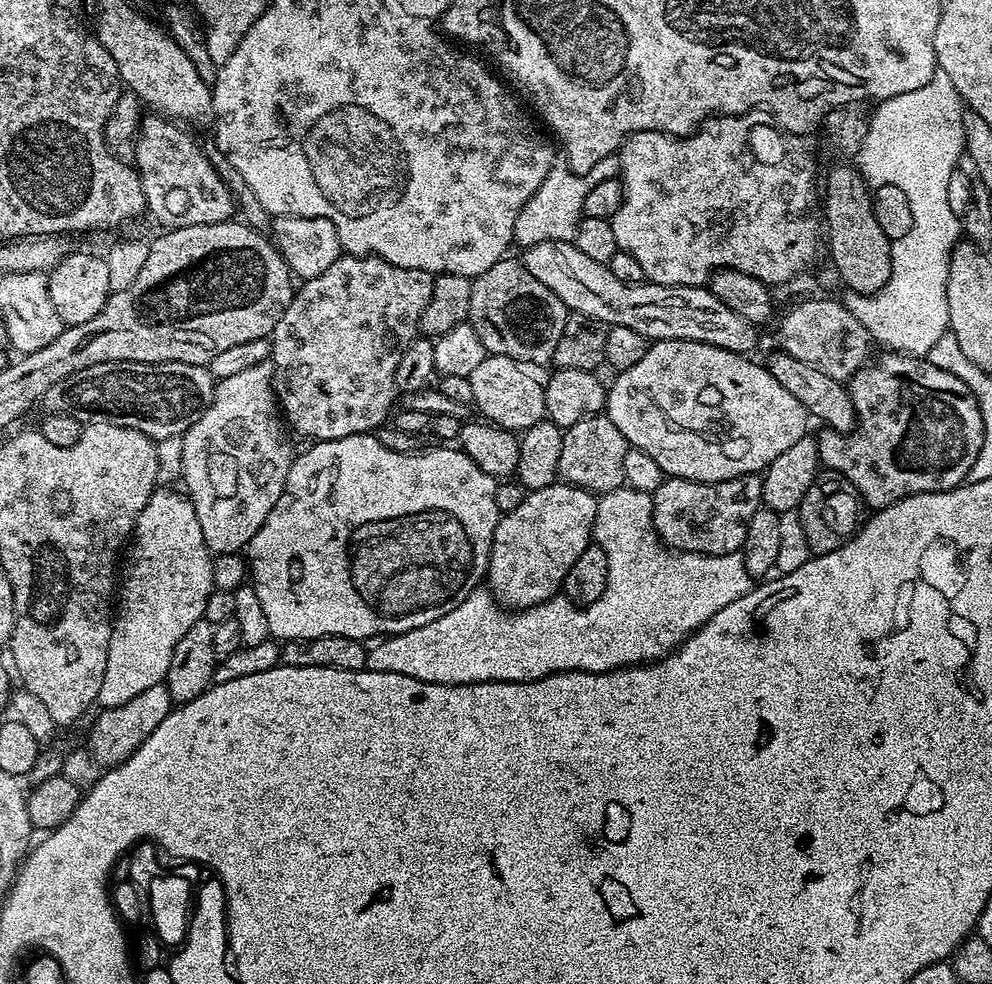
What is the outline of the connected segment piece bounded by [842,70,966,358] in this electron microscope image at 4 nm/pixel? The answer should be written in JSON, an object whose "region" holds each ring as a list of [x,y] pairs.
{"region":[[[937,71],[930,78],[930,82],[926,82],[926,86],[918,86],[918,90],[910,90],[910,94],[898,94],[889,100],[881,100],[875,105],[876,113],[871,114],[868,121],[868,129],[866,130],[865,141],[862,142],[861,148],[854,155],[855,167],[860,169],[860,174],[864,181],[872,188],[877,188],[883,184],[890,186],[898,186],[898,190],[902,190],[902,194],[906,194],[906,199],[910,201],[910,211],[914,214],[914,224],[910,226],[910,234],[904,235],[902,238],[892,241],[892,269],[890,270],[890,282],[886,286],[882,286],[882,290],[878,290],[874,294],[867,296],[866,294],[858,294],[857,292],[845,291],[842,296],[842,303],[846,306],[846,310],[850,310],[850,314],[854,314],[854,318],[858,318],[858,322],[862,322],[862,326],[868,331],[869,337],[873,341],[876,340],[880,344],[885,344],[885,349],[894,352],[903,352],[910,356],[927,357],[928,351],[938,338],[941,338],[944,332],[949,331],[948,327],[948,307],[946,306],[946,282],[950,274],[950,258],[952,251],[956,249],[958,241],[962,236],[962,220],[952,209],[952,204],[948,201],[948,183],[952,180],[952,172],[957,171],[958,165],[961,163],[964,151],[964,114],[966,105],[961,100],[958,90],[954,90],[954,82],[950,82],[950,78],[946,78],[946,74]]]}

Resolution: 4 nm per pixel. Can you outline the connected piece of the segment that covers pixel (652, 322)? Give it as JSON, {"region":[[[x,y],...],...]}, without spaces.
{"region":[[[571,240],[538,242],[534,246],[523,249],[522,263],[526,266],[526,270],[530,270],[530,274],[534,274],[534,278],[538,278],[538,282],[542,282],[542,286],[546,286],[546,290],[554,290],[554,294],[562,298],[569,313],[589,316],[605,326],[630,326],[630,330],[638,330],[638,334],[642,334],[649,342],[657,340],[702,341],[703,344],[718,346],[740,355],[751,353],[750,350],[756,344],[757,329],[741,315],[734,313],[734,310],[718,299],[711,289],[703,285],[674,287],[651,282],[643,284],[621,282],[618,278],[614,278],[607,264],[594,262],[594,258],[582,254],[582,250],[578,250],[576,243]]]}

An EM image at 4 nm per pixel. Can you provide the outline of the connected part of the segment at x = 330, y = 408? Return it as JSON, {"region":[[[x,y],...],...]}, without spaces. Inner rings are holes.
{"region":[[[341,254],[334,266],[318,274],[318,278],[303,281],[293,291],[292,301],[282,318],[278,318],[270,337],[272,383],[283,419],[293,433],[309,436],[307,439],[312,442],[337,440],[371,433],[389,419],[392,403],[398,400],[398,358],[405,346],[417,339],[433,279],[431,272],[394,266],[381,256]]]}

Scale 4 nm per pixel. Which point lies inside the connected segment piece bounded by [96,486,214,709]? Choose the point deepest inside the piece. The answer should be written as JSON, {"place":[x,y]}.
{"place":[164,586]}

